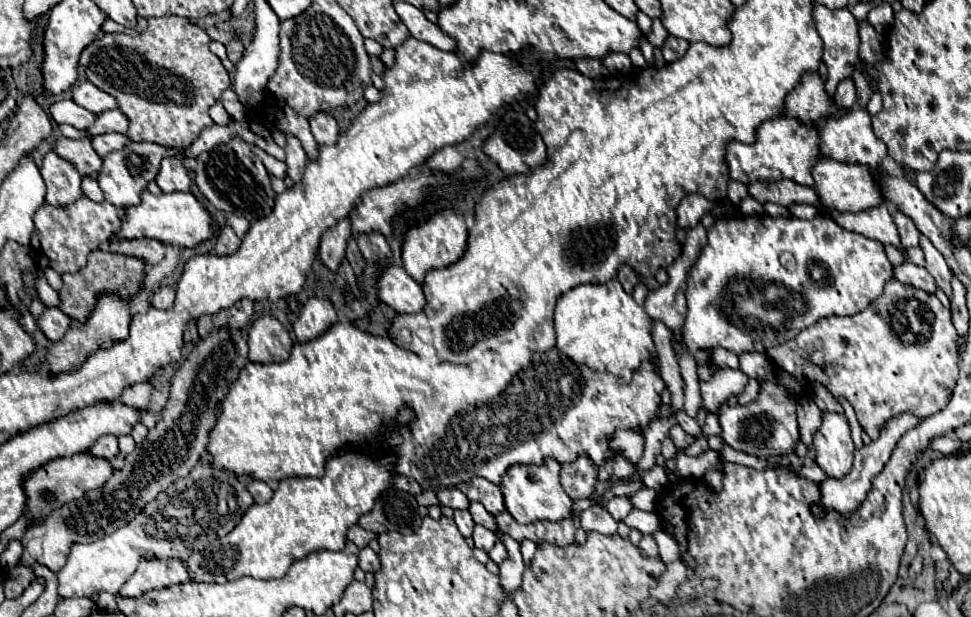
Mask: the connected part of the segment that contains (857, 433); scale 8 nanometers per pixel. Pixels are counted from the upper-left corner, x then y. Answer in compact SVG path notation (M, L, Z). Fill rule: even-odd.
M841 398L839 402L841 402L841 406L845 408L845 416L847 416L847 422L849 422L849 428L851 428L851 438L853 438L855 448L859 450L859 448L863 446L863 440L861 440L861 426L859 426L859 422L857 422L857 418L855 418L855 412L853 412L851 404L849 404L845 398Z

